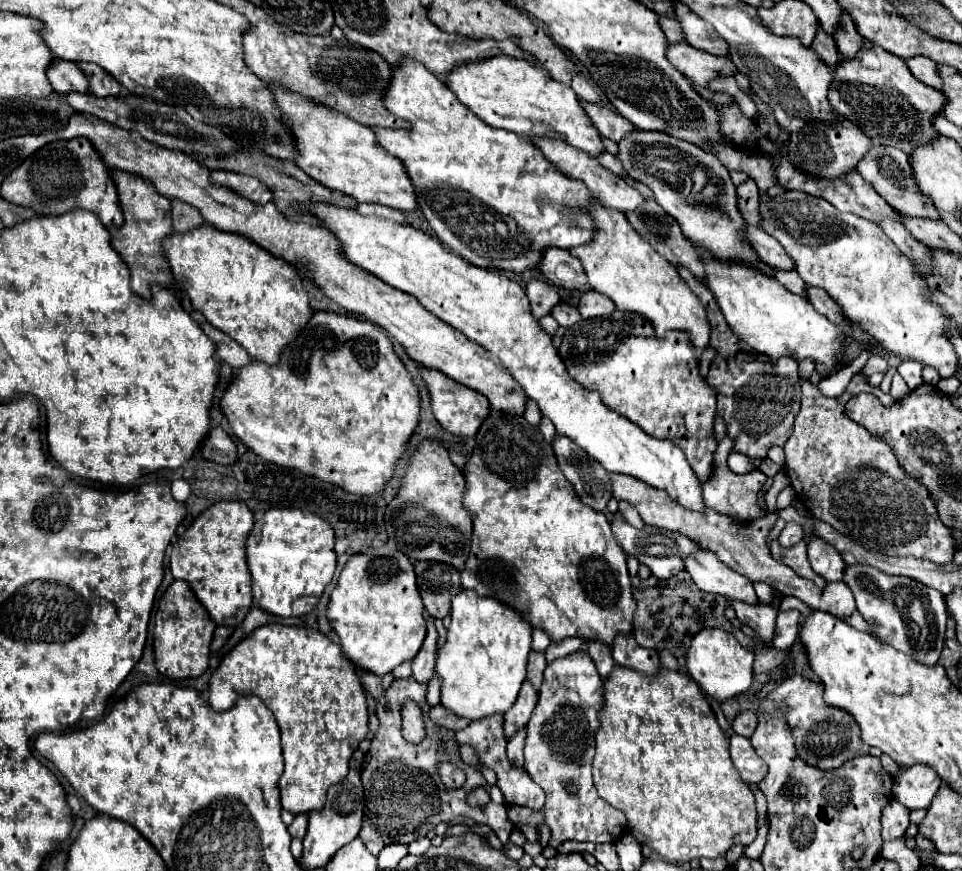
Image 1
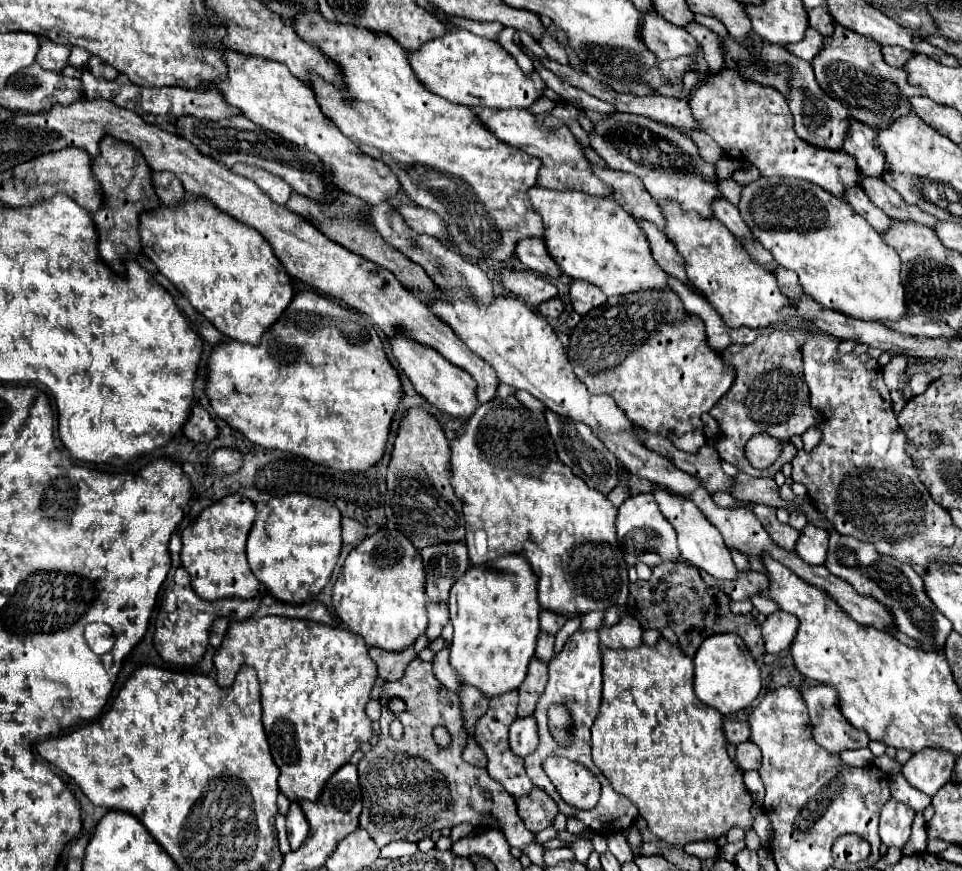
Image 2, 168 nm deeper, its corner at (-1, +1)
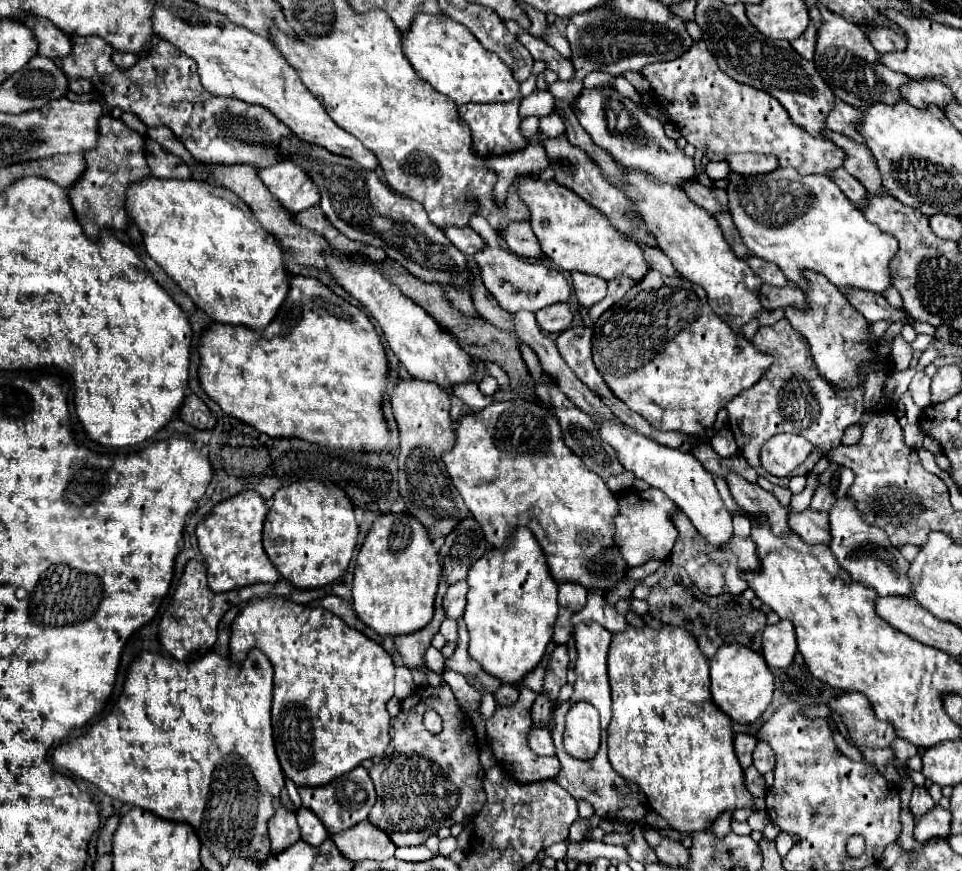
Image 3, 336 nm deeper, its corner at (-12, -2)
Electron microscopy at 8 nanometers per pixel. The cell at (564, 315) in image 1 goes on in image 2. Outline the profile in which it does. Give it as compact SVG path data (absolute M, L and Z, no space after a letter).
M553 298L553 300L537 306L535 310L545 318L559 318L563 314L563 302L559 298Z

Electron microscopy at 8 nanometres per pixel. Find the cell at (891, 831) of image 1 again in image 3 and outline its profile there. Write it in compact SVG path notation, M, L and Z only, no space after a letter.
M914 787L912 801L910 801L910 811L912 811L916 817L920 817L920 815L928 813L932 807L934 807L934 799L930 797L928 789L926 789L926 787Z

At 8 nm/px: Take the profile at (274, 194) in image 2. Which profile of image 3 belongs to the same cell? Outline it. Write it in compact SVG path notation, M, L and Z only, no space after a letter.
M282 161L258 171L262 183L290 213L300 213L320 203L320 191L308 173L294 161Z

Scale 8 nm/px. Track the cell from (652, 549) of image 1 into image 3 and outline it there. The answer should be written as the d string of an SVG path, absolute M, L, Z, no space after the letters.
M650 487L648 491L628 491L620 495L618 503L620 503L620 511L614 517L614 527L616 527L614 543L626 565L638 567L650 559L658 559L658 561L668 559L678 535L676 527L670 521L672 515L676 513L676 505L672 503L672 499L668 499L664 491Z

